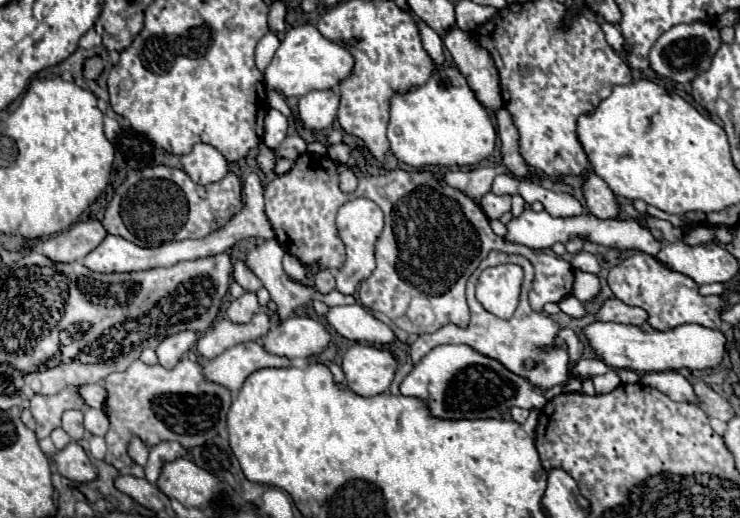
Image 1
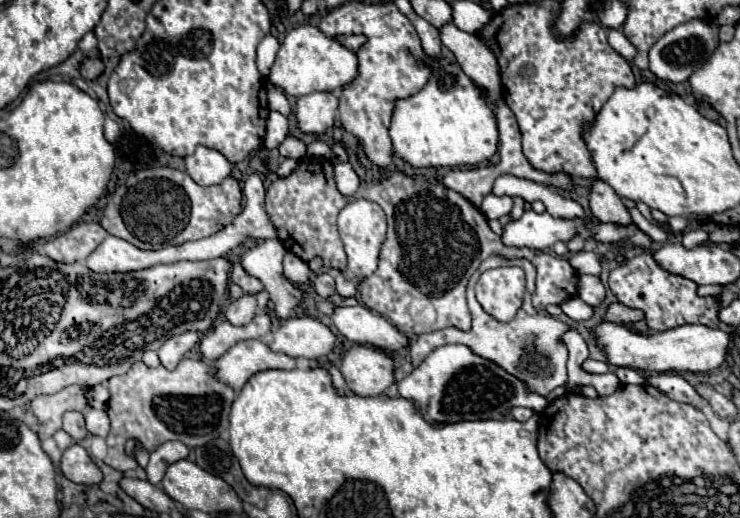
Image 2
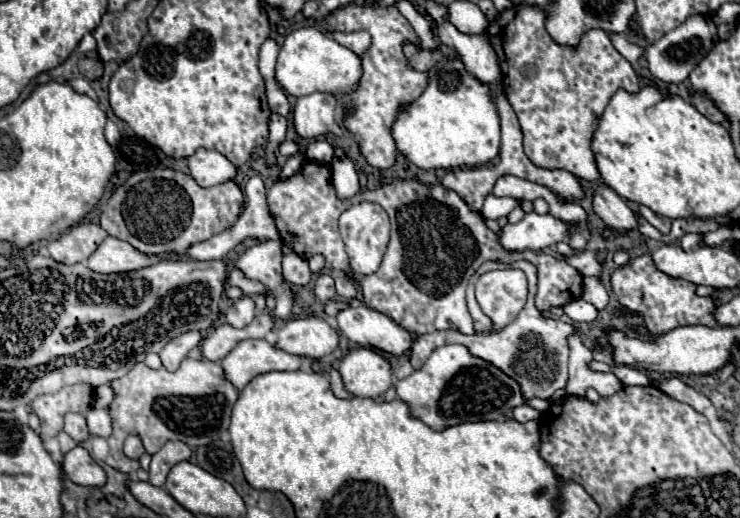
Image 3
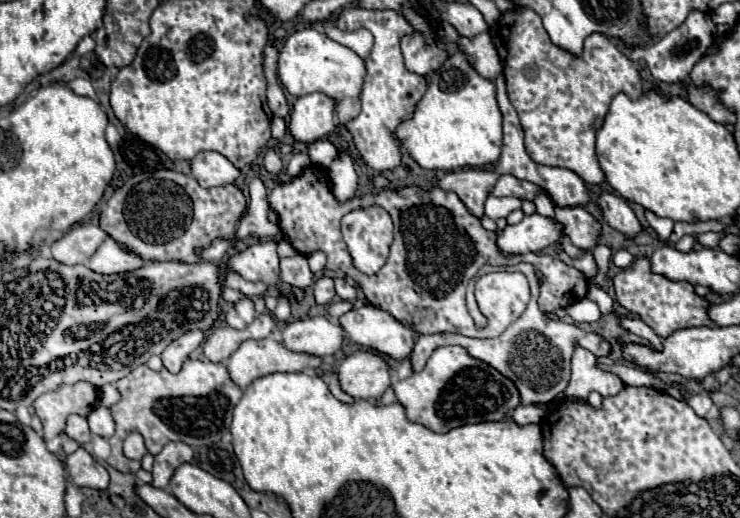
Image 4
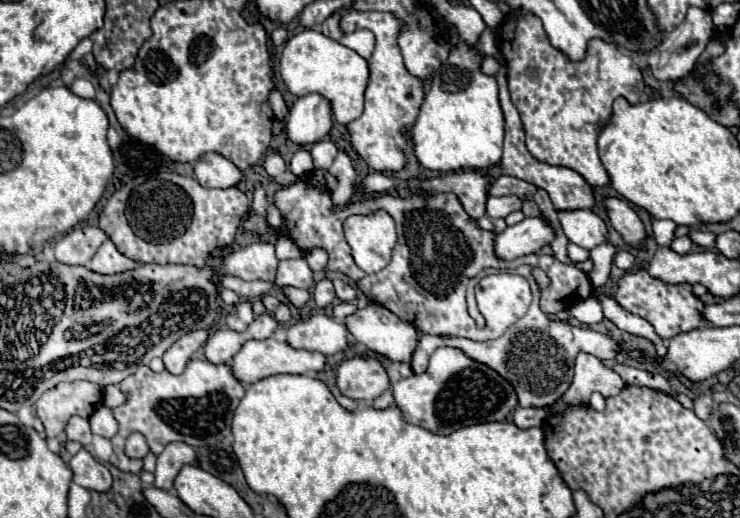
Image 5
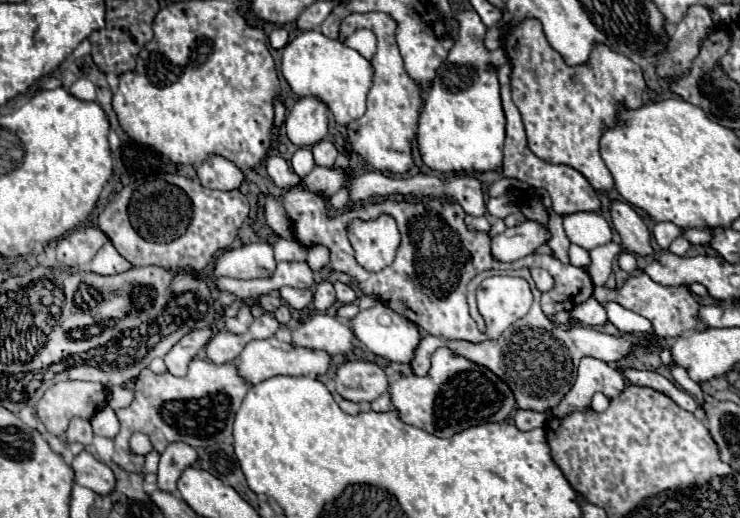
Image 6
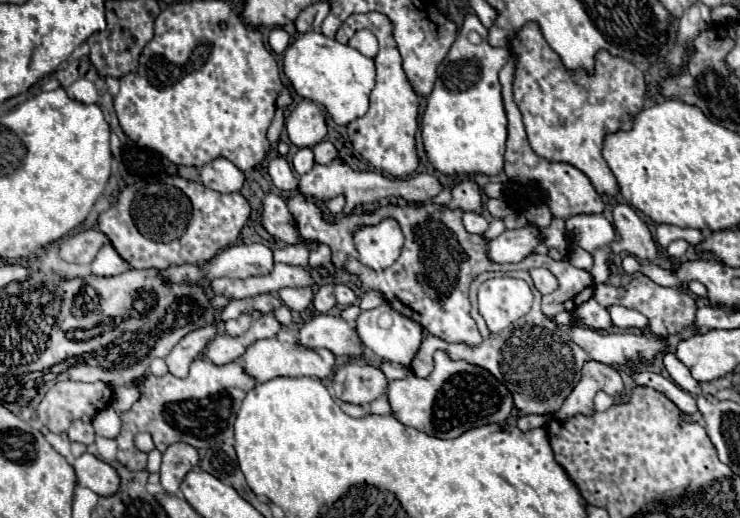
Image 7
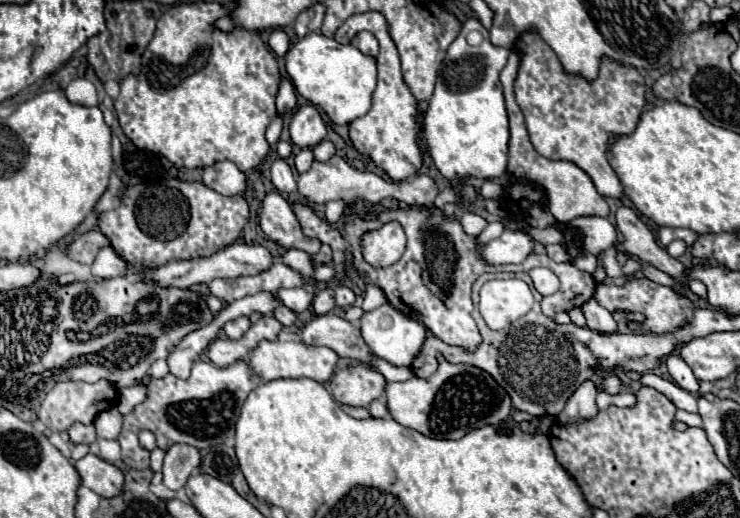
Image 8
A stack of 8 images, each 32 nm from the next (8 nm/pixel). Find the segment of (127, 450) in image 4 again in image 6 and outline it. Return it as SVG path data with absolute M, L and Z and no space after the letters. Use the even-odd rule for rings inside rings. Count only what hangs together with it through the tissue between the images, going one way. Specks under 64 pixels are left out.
M136 434L136 446L130 446L130 452L132 452L132 454L146 456L150 450L152 450L152 444L150 444L148 436L144 436L144 434Z

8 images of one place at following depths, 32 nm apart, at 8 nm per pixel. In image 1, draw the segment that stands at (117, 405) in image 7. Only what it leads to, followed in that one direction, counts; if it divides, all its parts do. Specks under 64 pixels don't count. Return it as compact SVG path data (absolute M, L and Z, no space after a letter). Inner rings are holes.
M84 384L84 386L78 386L78 394L92 408L102 408L102 402L106 400L106 390L104 390L102 384Z

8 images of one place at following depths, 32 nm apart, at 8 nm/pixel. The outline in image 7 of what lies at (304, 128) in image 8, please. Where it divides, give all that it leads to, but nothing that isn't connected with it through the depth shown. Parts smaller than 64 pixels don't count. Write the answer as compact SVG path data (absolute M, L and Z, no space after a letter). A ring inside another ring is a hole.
M306 98L298 102L286 120L286 132L290 142L298 148L312 148L322 142L328 132L322 106Z

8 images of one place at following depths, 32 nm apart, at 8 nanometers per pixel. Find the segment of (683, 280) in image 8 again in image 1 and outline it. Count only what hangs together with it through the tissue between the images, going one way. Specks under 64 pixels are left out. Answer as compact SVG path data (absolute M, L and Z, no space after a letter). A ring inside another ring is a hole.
M588 172L584 176L582 184L582 194L586 198L586 208L590 214L598 218L614 218L614 216L624 216L618 210L618 200L612 194L612 190L606 186L602 178L598 178L594 172Z

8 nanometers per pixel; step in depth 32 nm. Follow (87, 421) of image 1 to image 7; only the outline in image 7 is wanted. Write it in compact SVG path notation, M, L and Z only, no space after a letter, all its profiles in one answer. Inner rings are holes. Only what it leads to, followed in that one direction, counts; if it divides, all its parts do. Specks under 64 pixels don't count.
M104 408L102 412L98 412L98 416L94 416L92 420L92 426L94 426L94 432L96 436L104 436L104 438L116 438L118 432L120 432L120 416L116 414L114 408Z

